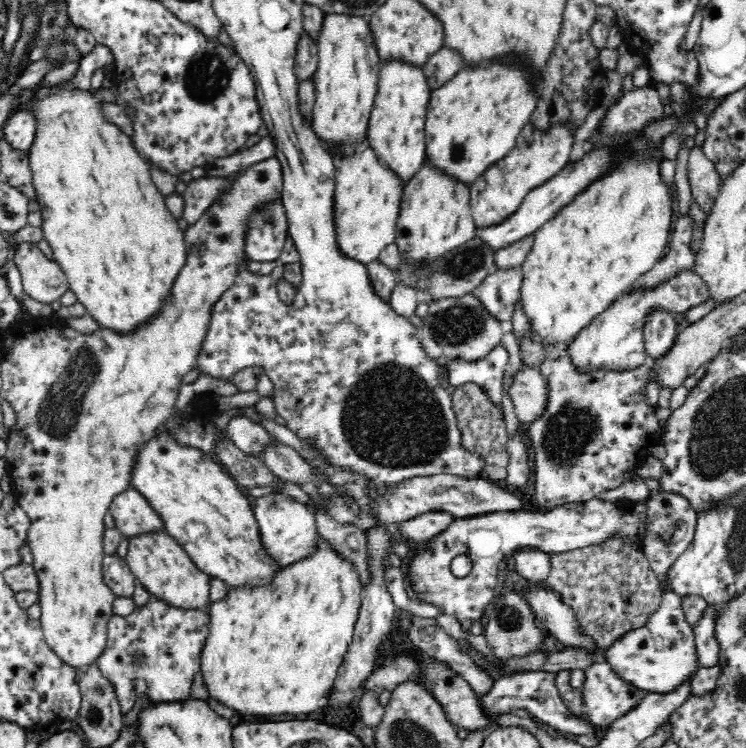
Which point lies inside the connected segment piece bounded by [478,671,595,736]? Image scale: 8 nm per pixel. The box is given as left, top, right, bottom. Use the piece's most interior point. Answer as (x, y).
(537, 692)

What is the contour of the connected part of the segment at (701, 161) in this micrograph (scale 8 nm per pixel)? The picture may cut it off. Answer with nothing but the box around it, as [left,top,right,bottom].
[687,146,723,214]

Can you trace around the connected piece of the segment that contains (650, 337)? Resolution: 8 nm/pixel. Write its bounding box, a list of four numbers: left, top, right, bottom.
[643,308,677,358]

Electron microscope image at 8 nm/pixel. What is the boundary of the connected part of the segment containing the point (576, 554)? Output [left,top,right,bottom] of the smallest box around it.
[545,533,660,650]

